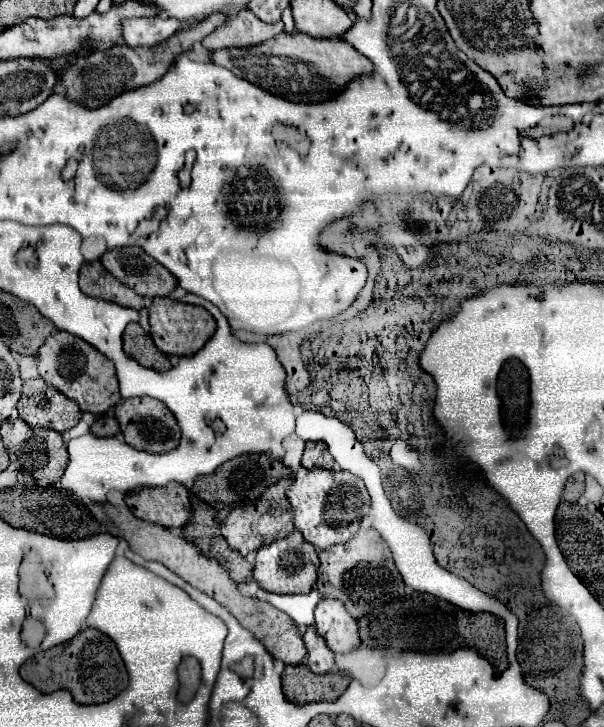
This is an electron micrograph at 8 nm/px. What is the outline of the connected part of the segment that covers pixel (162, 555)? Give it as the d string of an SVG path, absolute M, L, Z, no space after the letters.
M92 502L86 506L90 510L90 514L106 526L106 530L112 536L124 538L130 546L132 552L140 554L146 560L154 560L164 564L168 570L172 570L174 574L182 576L186 582L190 582L194 588L198 588L200 592L206 592L208 596L212 596L214 600L218 600L218 604L222 604L246 630L250 630L254 634L254 638L258 638L264 648L276 658L282 660L284 664L292 664L298 666L304 662L306 658L306 648L302 642L302 636L298 632L298 626L292 622L292 618L280 610L276 610L272 604L268 602L260 602L256 598L246 598L238 592L236 584L230 580L228 572L214 560L214 558L206 558L200 556L198 552L194 552L194 546L190 542L186 542L182 536L174 536L170 530L152 524L152 522L144 522L138 520L136 516L132 516L132 512L126 506L112 506L112 504L98 504Z

